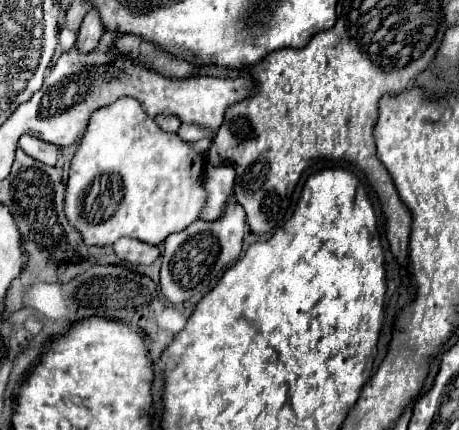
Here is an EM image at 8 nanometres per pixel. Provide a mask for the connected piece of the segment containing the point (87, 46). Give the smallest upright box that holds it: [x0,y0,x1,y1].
[75,10,103,54]

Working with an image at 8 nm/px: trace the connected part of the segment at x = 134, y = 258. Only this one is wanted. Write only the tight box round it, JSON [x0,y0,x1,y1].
[113,238,161,266]

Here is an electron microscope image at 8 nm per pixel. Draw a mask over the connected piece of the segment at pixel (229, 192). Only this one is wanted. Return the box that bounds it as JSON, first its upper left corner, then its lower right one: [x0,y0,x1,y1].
[201,166,235,220]

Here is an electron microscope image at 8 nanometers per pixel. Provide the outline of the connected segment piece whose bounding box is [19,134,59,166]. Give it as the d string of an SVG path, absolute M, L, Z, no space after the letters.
M25 134L21 140L19 140L19 146L29 154L33 156L35 160L43 162L43 164L49 164L49 166L55 166L57 164L57 156L59 156L59 148L55 144L49 144L49 142L43 142L35 136L29 136Z

